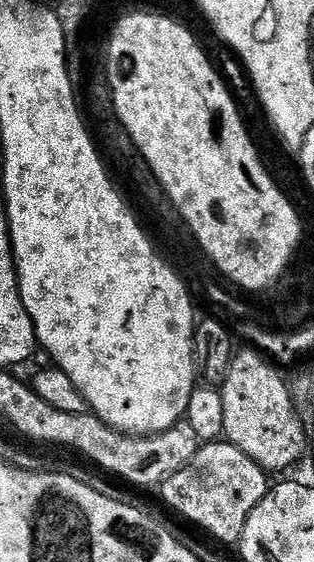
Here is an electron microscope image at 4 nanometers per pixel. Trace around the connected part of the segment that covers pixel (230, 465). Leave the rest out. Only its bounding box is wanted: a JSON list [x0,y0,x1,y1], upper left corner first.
[159,442,271,545]

